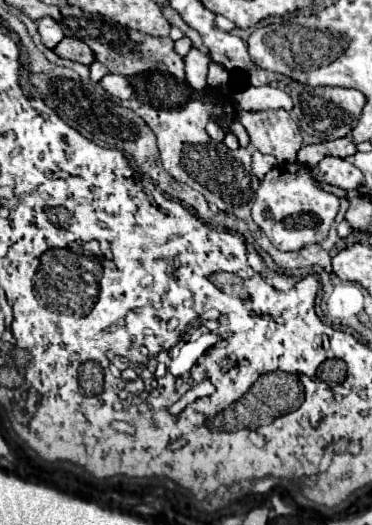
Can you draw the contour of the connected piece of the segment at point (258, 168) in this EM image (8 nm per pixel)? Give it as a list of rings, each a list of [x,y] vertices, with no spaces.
[[[254,150],[252,154],[252,172],[254,174],[266,174],[268,170],[272,170],[276,166],[276,158],[274,156],[268,156],[268,154],[262,154],[258,150]]]

